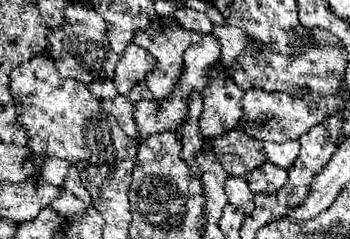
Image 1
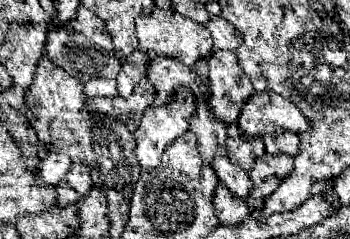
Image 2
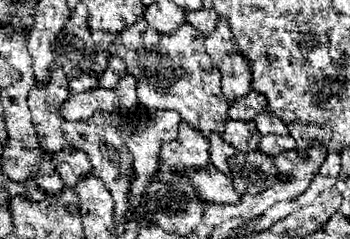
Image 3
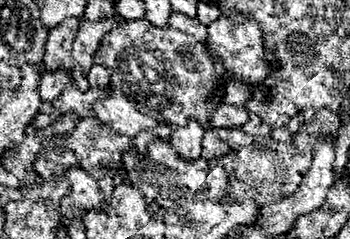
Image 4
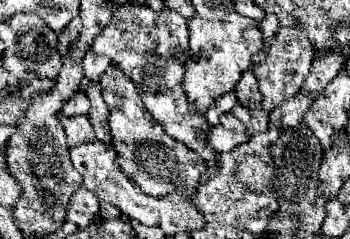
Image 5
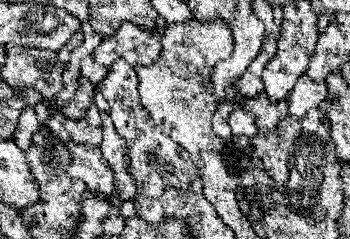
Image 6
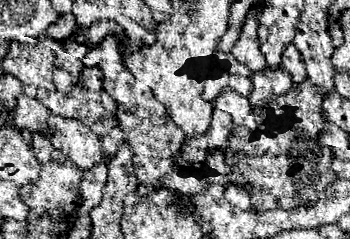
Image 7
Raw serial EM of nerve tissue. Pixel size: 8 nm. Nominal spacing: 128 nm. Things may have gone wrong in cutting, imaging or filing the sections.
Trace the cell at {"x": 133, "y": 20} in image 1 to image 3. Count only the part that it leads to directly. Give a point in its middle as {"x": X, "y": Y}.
{"x": 115, "y": 9}

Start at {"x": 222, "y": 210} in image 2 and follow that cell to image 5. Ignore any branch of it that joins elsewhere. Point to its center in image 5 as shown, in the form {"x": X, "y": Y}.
{"x": 159, "y": 164}

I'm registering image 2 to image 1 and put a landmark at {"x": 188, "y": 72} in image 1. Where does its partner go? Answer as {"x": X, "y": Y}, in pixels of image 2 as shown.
{"x": 197, "y": 76}

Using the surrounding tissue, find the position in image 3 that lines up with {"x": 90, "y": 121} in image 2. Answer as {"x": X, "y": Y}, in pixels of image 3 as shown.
{"x": 89, "y": 117}

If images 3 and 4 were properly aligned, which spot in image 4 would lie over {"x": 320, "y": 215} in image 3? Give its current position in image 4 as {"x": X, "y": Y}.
{"x": 328, "y": 216}

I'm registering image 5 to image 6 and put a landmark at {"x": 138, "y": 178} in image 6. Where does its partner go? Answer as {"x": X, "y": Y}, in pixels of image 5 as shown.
{"x": 129, "y": 167}

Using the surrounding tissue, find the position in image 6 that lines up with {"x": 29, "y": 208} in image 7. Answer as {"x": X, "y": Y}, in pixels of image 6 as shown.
{"x": 32, "y": 220}

